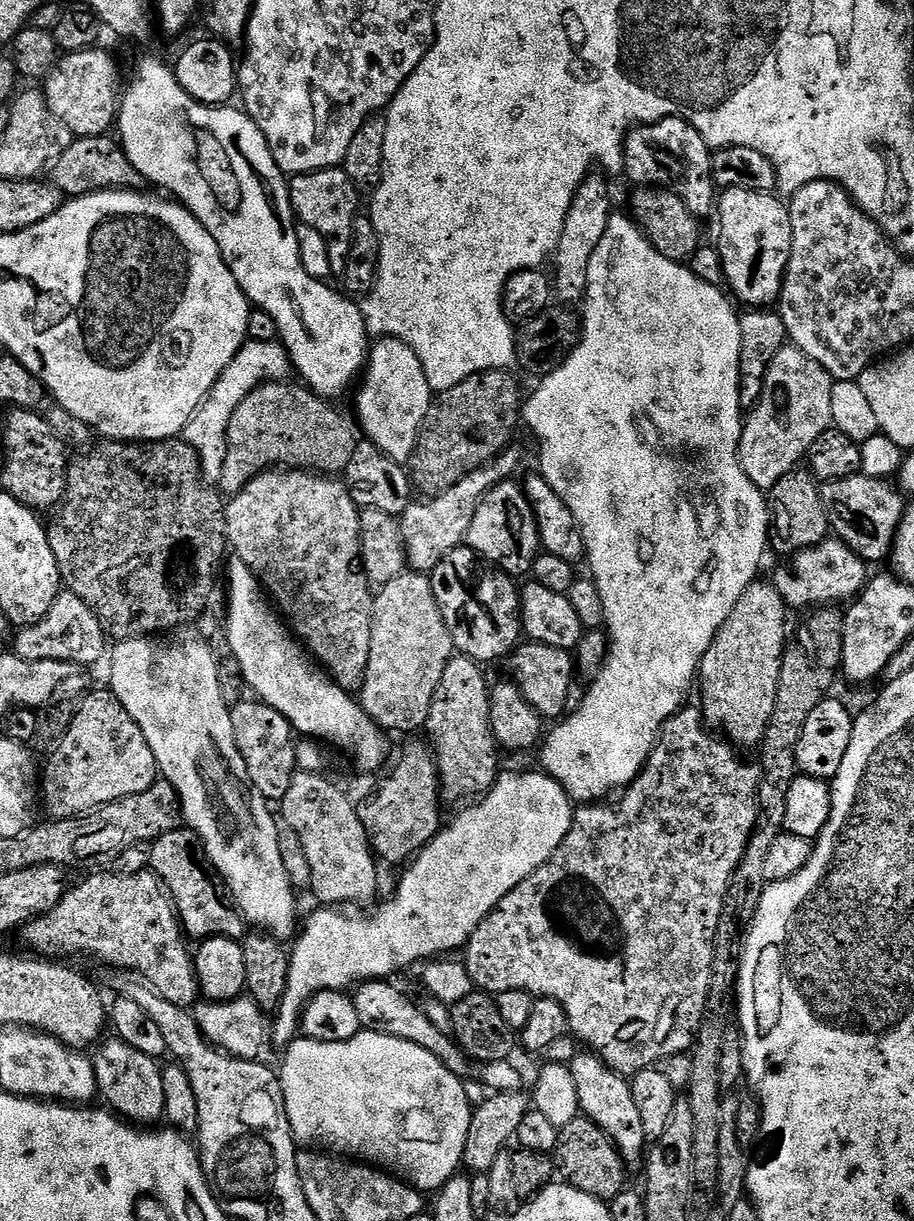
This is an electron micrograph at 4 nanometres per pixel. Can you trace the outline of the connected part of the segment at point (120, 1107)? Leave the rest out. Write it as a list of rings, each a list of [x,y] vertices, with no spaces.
[[[105,1039],[91,1053],[97,1093],[102,1100],[104,1096],[103,1103],[121,1120],[126,1120],[133,1126],[159,1125],[165,1119],[166,1106],[165,1091],[162,1090],[164,1069],[161,1061],[157,1057],[142,1054],[142,1050],[134,1050],[134,1046],[124,1040],[111,1039]]]

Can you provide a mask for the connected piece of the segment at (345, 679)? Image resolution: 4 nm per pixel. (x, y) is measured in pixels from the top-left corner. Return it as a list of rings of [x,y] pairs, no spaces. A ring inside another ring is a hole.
[[[269,470],[256,476],[241,492],[227,501],[224,509],[226,514],[226,530],[231,551],[239,560],[250,566],[252,573],[260,579],[265,593],[274,601],[275,607],[286,617],[293,633],[309,653],[326,669],[329,676],[335,680],[342,690],[356,694],[364,685],[366,666],[370,662],[370,630],[372,629],[372,601],[374,599],[373,585],[368,583],[364,573],[364,559],[360,553],[360,513],[352,492],[343,479],[332,474],[321,474],[311,470]]]

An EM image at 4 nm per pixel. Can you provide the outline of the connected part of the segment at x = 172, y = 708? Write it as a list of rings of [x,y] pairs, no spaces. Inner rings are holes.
[[[192,626],[177,628],[167,634],[157,634],[154,636],[139,636],[133,640],[122,640],[115,645],[116,649],[111,649],[110,660],[112,656],[112,685],[110,691],[112,695],[118,698],[118,702],[122,702],[122,706],[126,706],[126,714],[130,714],[130,718],[134,718],[134,722],[138,722],[138,730],[142,730],[142,734],[146,734],[146,742],[150,742],[150,750],[154,750],[154,758],[159,775],[165,780],[169,780],[174,786],[174,790],[178,790],[182,808],[184,810],[184,824],[191,828],[193,832],[198,834],[198,838],[202,838],[202,842],[206,846],[206,854],[208,861],[216,867],[220,873],[224,883],[227,884],[232,899],[240,913],[243,914],[245,921],[249,925],[252,924],[253,929],[259,930],[261,933],[273,936],[275,940],[288,942],[297,935],[298,920],[296,924],[296,892],[292,889],[292,880],[288,877],[288,868],[284,865],[284,852],[280,849],[280,832],[276,829],[277,817],[272,817],[269,801],[265,800],[262,794],[258,794],[258,790],[254,786],[254,782],[250,782],[250,770],[246,770],[246,758],[242,758],[242,750],[238,750],[238,738],[234,738],[234,722],[232,721],[232,710],[230,700],[224,697],[224,684],[220,681],[220,664],[216,661],[216,652],[208,645],[208,640],[197,629]]]

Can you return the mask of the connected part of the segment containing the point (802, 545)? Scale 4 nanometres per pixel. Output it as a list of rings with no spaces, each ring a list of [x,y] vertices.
[[[798,466],[790,474],[786,474],[767,493],[766,499],[770,509],[770,524],[774,529],[770,544],[780,558],[791,558],[797,552],[804,552],[829,539],[830,525],[828,511],[820,493],[821,485],[807,467]]]

